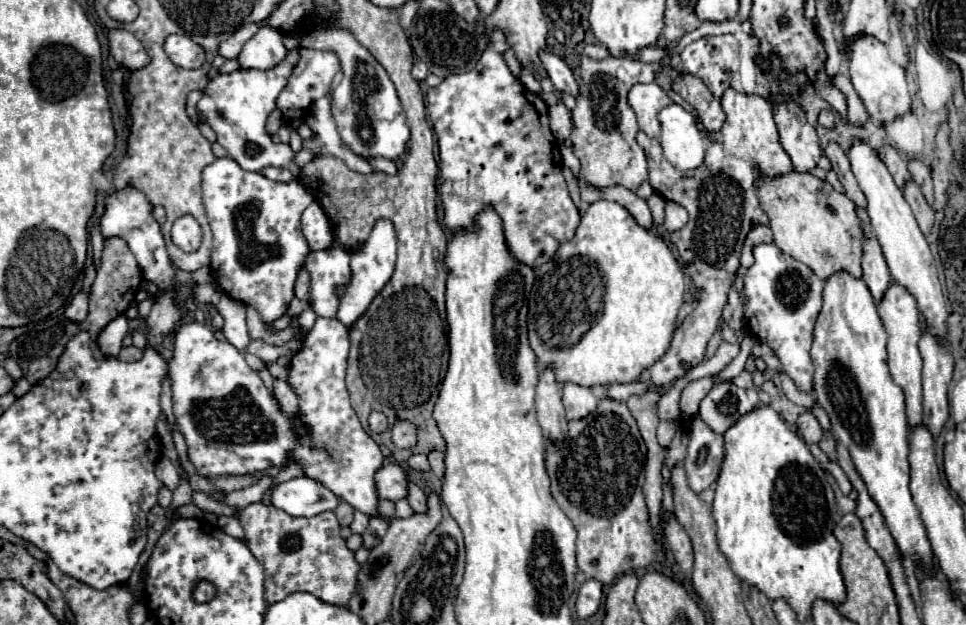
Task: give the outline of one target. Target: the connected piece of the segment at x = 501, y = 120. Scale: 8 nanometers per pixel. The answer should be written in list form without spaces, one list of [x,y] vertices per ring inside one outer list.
[[[493,33],[491,37],[491,45],[487,47],[487,53],[483,53],[483,57],[479,59],[479,65],[463,75],[451,75],[447,77],[441,85],[437,87],[431,87],[429,93],[427,93],[427,115],[429,119],[433,121],[433,127],[435,127],[435,133],[437,133],[437,143],[439,143],[439,195],[441,195],[441,201],[443,201],[443,211],[445,211],[445,225],[455,231],[459,227],[471,227],[471,221],[473,217],[479,213],[479,209],[483,209],[483,205],[491,203],[495,207],[495,211],[501,215],[503,219],[503,227],[505,227],[505,237],[507,237],[507,245],[511,249],[511,253],[515,253],[515,257],[519,257],[519,261],[523,261],[525,265],[531,265],[533,269],[541,267],[543,263],[547,263],[555,251],[559,249],[561,243],[567,243],[573,239],[575,235],[575,229],[579,225],[579,211],[575,207],[575,203],[571,201],[569,197],[569,191],[567,191],[567,183],[563,179],[563,173],[561,173],[561,155],[559,155],[559,145],[549,129],[549,117],[547,117],[547,105],[545,101],[539,97],[539,95],[533,95],[529,93],[513,75],[511,71],[507,69],[501,53],[507,51],[507,45],[503,45],[503,33]]]

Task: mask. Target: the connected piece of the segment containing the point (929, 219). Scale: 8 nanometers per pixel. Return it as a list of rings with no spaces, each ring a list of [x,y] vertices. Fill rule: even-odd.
[[[909,181],[909,183],[905,185],[905,189],[903,189],[903,195],[905,195],[907,203],[911,205],[911,211],[913,211],[915,219],[917,219],[923,235],[929,235],[929,231],[931,231],[931,227],[933,227],[933,221],[935,221],[935,213],[933,213],[933,209],[927,205],[925,197],[919,193],[919,187],[917,187],[913,181]]]

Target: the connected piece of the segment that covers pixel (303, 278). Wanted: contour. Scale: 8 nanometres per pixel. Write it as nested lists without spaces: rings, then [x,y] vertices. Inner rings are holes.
[[[307,271],[299,273],[299,277],[297,277],[295,295],[297,295],[299,299],[307,299],[307,297],[309,297],[309,273],[307,273]]]

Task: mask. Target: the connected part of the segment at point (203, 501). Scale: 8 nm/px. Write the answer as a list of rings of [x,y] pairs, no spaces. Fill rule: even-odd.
[[[193,491],[192,498],[193,503],[203,512],[214,513],[217,516],[233,516],[235,513],[232,507],[214,500],[201,491]]]

